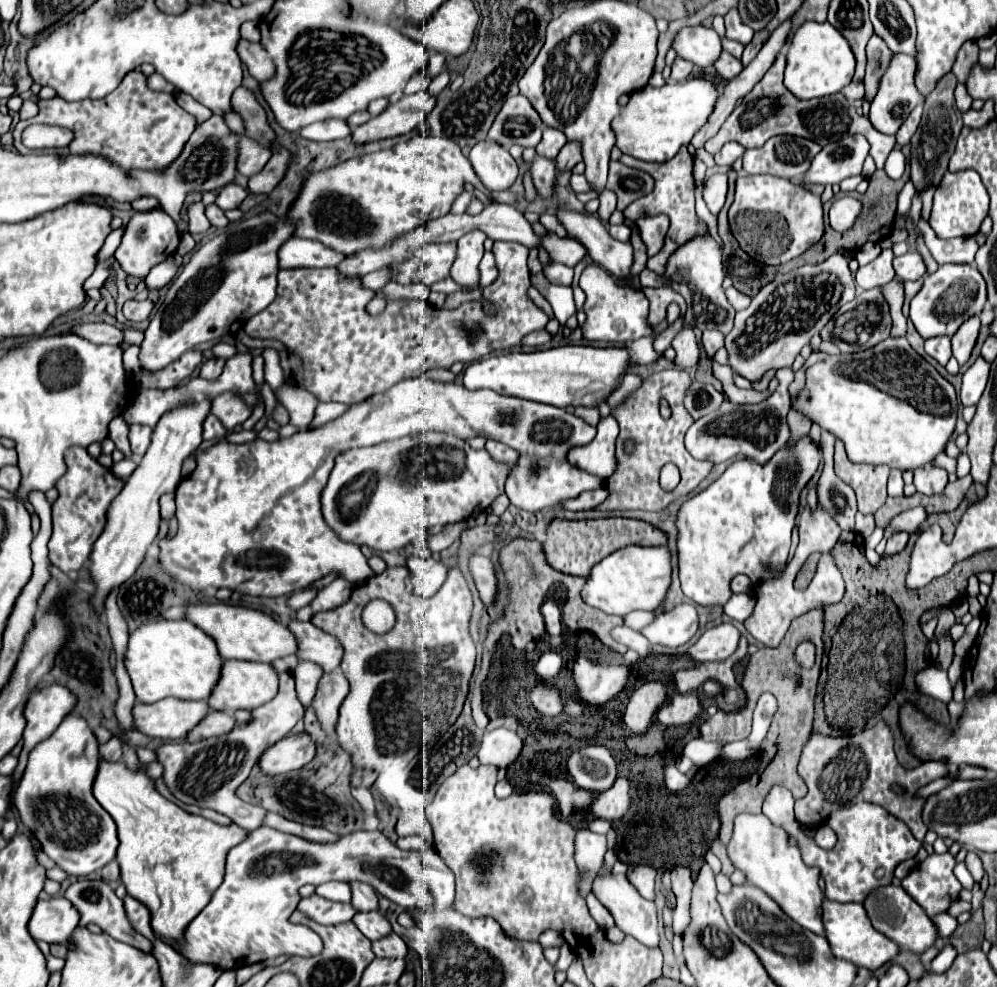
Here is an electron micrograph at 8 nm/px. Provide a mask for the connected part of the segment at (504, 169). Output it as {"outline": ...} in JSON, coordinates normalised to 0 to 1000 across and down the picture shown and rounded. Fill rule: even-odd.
{"outline":[[[492,141],[480,143],[472,151],[470,163],[472,163],[478,179],[490,194],[511,191],[521,177],[519,165],[511,157],[511,153]]]}

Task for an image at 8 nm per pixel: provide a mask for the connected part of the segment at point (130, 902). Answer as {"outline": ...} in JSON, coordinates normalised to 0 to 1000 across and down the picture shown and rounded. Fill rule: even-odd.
{"outline":[[[129,907],[123,911],[123,915],[125,915],[125,923],[127,923],[127,929],[129,929],[131,937],[135,941],[139,941],[139,945],[143,945],[143,949],[155,951],[153,941],[151,941],[151,925],[149,925],[149,921],[143,915],[139,915],[137,911],[129,909]]]}

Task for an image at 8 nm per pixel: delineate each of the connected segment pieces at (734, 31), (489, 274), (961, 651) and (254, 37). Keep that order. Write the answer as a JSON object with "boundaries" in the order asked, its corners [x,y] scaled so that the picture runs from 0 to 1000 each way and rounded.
{"boundaries":[[[[733,9],[727,15],[727,27],[729,27],[729,40],[737,40],[737,42],[741,42],[745,46],[749,46],[753,42],[753,37],[755,37],[755,29],[741,21],[739,9]]],[[[488,254],[486,260],[482,262],[480,275],[482,275],[482,291],[492,289],[501,281],[501,275],[498,275],[498,268],[496,268],[496,260],[494,260],[492,254]]],[[[978,625],[969,634],[969,639],[966,645],[957,651],[957,661],[959,664],[969,666],[978,647],[981,643],[981,639],[984,633],[984,625]]],[[[246,21],[242,25],[242,37],[252,42],[252,44],[260,44],[262,42],[262,35],[260,35],[260,27],[256,21]]]]}

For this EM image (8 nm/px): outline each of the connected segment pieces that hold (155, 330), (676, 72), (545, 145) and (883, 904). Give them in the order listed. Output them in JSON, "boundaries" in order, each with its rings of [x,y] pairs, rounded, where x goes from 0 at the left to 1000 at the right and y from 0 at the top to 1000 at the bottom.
{"boundaries":[[[[262,216],[252,222],[244,222],[240,226],[230,226],[228,232],[220,234],[212,244],[204,246],[192,260],[192,264],[184,271],[180,281],[170,289],[168,301],[163,309],[157,313],[155,321],[151,323],[145,343],[141,348],[139,368],[141,374],[155,378],[178,366],[186,356],[212,345],[220,343],[224,339],[232,339],[238,333],[242,333],[254,319],[264,315],[276,301],[278,291],[278,254],[288,240],[294,238],[294,228],[288,226],[286,220],[276,220],[274,216]]],[[[679,58],[679,60],[677,60],[677,64],[675,64],[675,74],[673,74],[673,82],[687,82],[687,80],[691,78],[693,70],[695,70],[695,66],[693,66],[691,62],[687,62],[687,60]]],[[[547,129],[545,131],[545,141],[543,141],[543,145],[539,147],[539,155],[541,157],[549,157],[551,161],[557,161],[559,159],[559,155],[563,153],[563,149],[567,147],[567,137],[563,135],[563,133],[559,133],[559,131],[553,131],[553,129]]],[[[890,897],[886,901],[878,901],[872,909],[870,915],[866,915],[870,921],[872,931],[876,933],[878,941],[886,943],[892,951],[900,953],[906,961],[914,964],[914,966],[926,966],[932,959],[936,959],[942,951],[942,941],[940,937],[930,929],[928,921],[922,919],[920,913],[916,913],[904,899],[898,897]]]]}

